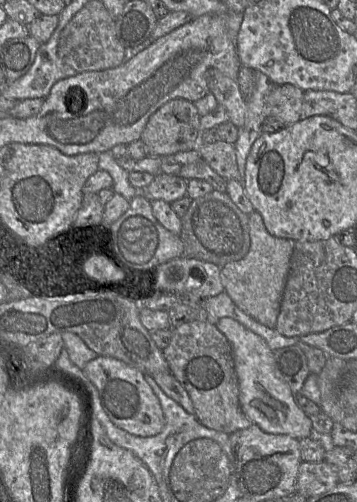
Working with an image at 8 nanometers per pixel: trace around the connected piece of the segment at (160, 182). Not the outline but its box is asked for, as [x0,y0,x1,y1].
[138,172,187,203]

